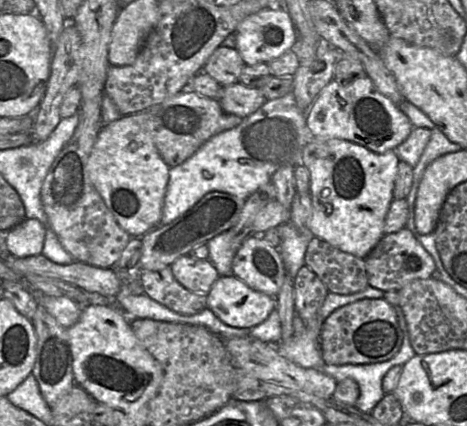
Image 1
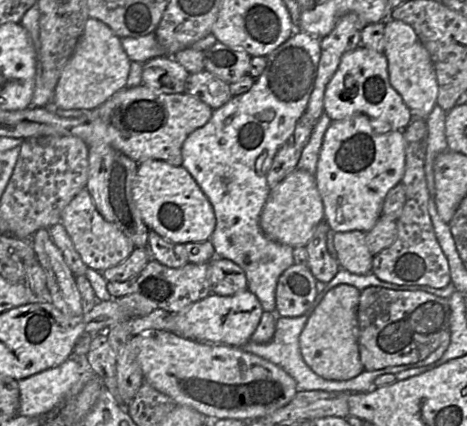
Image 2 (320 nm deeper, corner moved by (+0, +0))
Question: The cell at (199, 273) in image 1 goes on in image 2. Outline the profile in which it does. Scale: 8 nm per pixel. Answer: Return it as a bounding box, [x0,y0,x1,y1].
[208,257,248,296]

